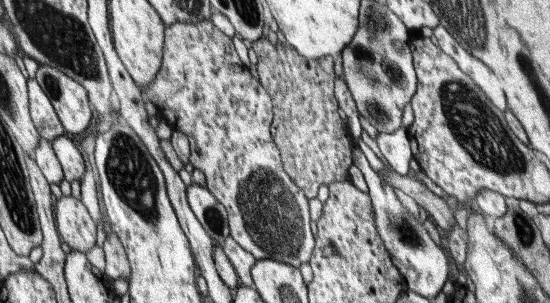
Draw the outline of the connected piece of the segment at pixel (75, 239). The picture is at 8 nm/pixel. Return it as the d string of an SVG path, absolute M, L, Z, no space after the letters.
M72 195L54 199L54 225L60 239L70 249L86 253L92 245L96 245L96 231L90 213L82 205L82 201Z

